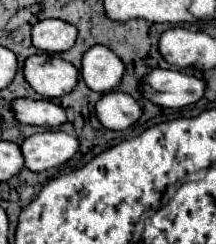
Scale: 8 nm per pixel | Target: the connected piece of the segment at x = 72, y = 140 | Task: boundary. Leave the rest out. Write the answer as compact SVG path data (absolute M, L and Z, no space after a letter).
M44 131L24 139L20 149L26 169L46 171L66 163L78 151L78 139L64 131Z

